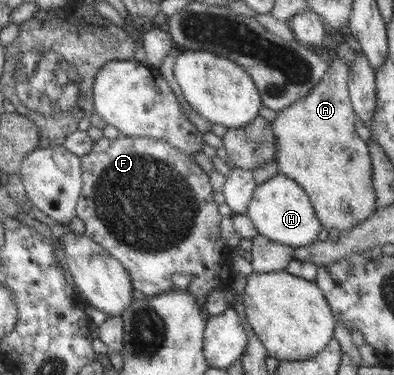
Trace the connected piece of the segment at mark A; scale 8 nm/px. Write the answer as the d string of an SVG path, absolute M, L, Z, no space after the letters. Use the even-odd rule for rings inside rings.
M344 49L311 92L277 111L270 123L278 171L305 190L323 228L340 232L355 227L376 210L367 142L357 136L353 126L356 115L346 87L348 54Z

